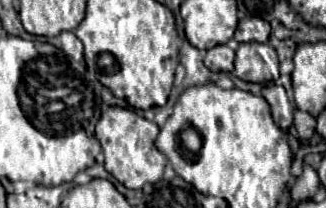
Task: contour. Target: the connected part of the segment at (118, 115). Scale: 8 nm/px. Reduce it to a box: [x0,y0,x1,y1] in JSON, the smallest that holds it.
[96,106,168,190]

